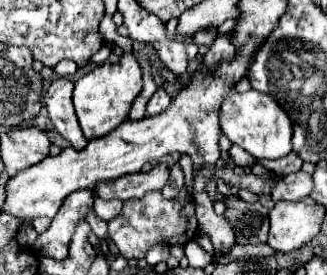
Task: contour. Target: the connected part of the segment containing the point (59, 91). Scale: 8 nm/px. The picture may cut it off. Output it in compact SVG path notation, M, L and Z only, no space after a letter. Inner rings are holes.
M61 77L53 81L45 93L45 107L49 111L49 119L55 125L55 129L75 147L83 149L87 145L87 139L81 133L81 127L77 123L77 115L71 103L73 93L73 81L67 77Z

